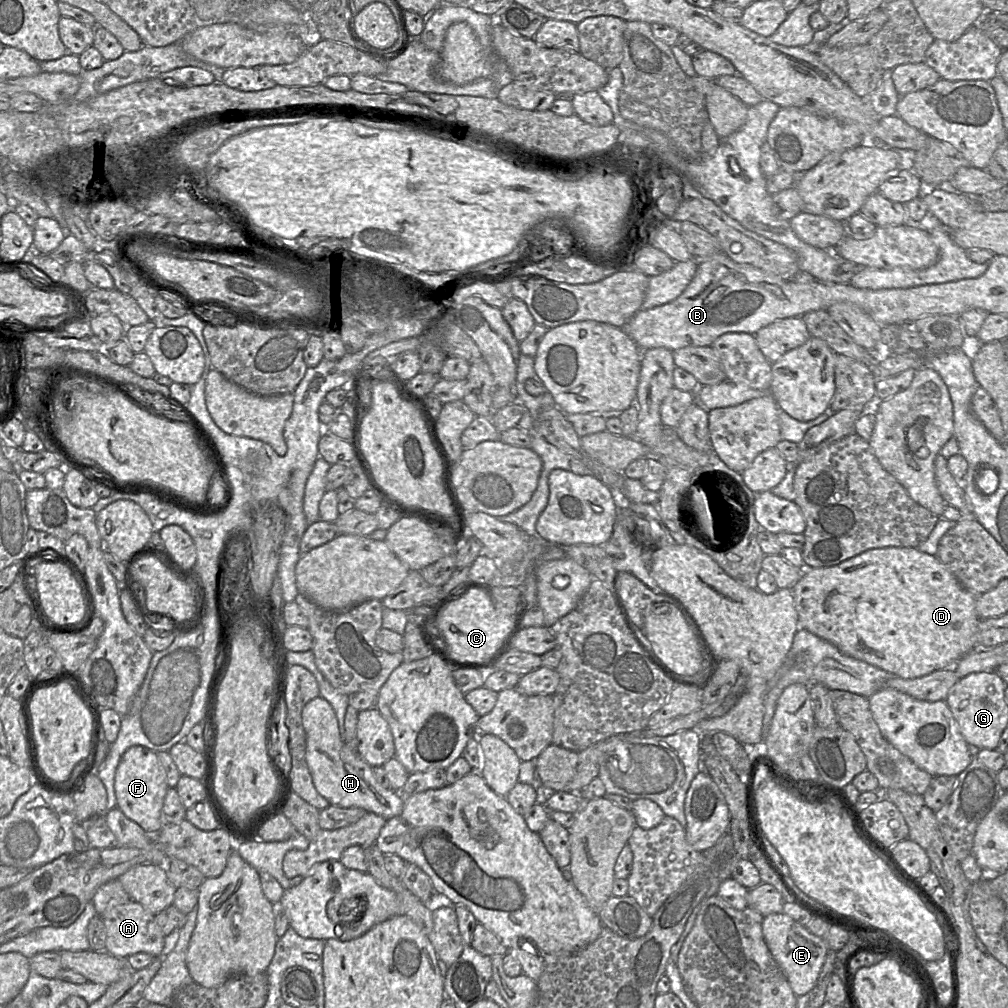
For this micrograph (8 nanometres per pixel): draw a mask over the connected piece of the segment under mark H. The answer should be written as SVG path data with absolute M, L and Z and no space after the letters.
M318 696L307 702L302 709L302 723L306 735L306 762L313 784L330 805L363 808L385 820L402 812L404 797L382 787L373 774L373 767L355 749L347 747L341 739L335 711L326 699Z

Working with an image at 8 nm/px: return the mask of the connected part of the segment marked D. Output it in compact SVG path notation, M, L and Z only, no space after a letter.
M880 547L880 548L873 548L869 549L861 554L858 554L852 558L849 558L835 566L831 567L823 567L823 568L806 568L799 579L799 581L795 584L795 586L792 588L792 595L794 598L794 604L796 611L799 616L799 622L800 622L800 628L804 628L808 630L809 632L817 635L818 637L832 643L834 646L836 646L842 653L845 655L851 656L853 658L865 661L871 665L874 665L878 668L881 668L887 672L893 673L898 677L904 678L904 679L914 679L919 678L922 676L926 676L933 671L936 670L942 670L946 667L952 667L961 657L972 651L973 649L980 649L980 647L977 646L977 627L978 623L980 621L975 604L977 596L970 591L968 591L959 581L958 579L940 562L940 560L936 557L936 555L930 555L927 553L924 553L918 549L918 547Z

